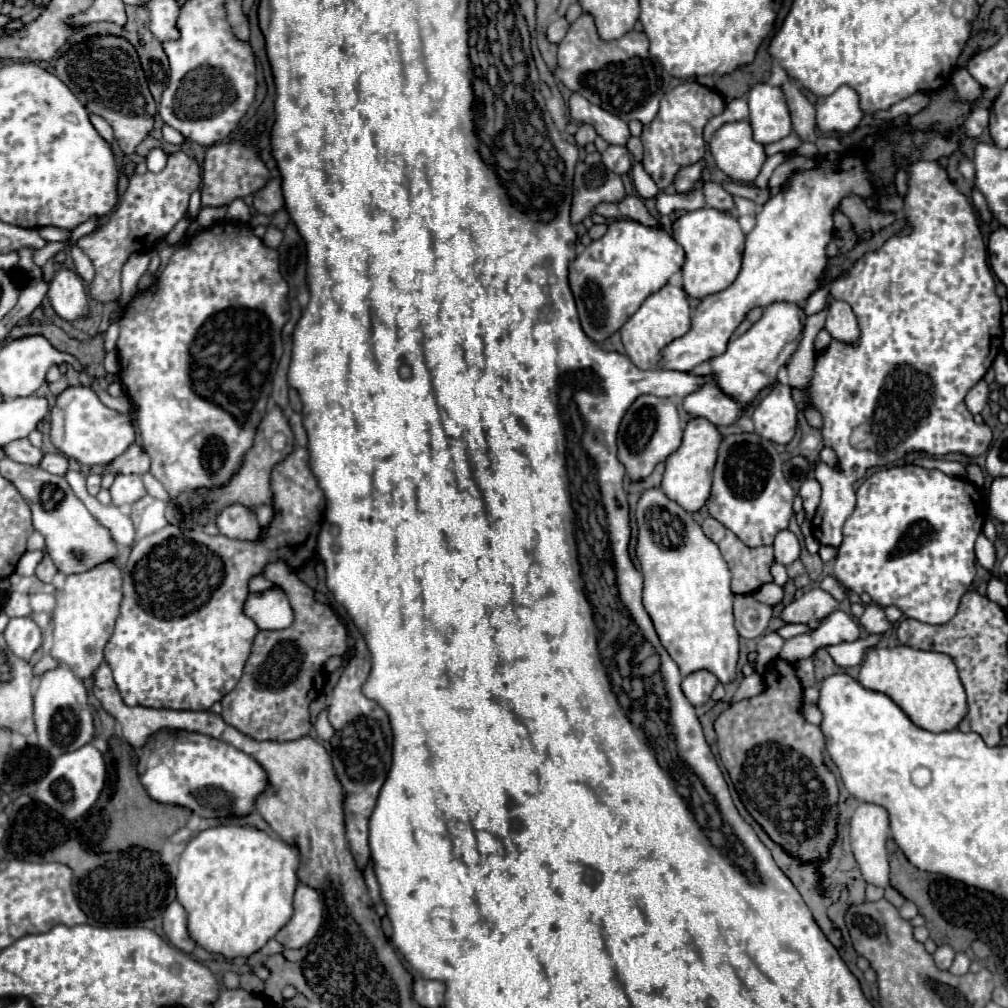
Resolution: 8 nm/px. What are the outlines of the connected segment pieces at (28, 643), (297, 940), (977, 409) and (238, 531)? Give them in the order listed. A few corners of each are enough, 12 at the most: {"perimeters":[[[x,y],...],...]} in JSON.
{"perimeters":[[[10,618],[4,638],[14,656],[30,660],[42,634],[32,618]],[[298,884],[294,916],[276,934],[302,948],[322,924],[322,898]],[[980,380],[966,394],[966,408],[980,414],[988,402],[988,384]],[[242,504],[222,508],[214,522],[220,534],[254,540],[256,514]]]}

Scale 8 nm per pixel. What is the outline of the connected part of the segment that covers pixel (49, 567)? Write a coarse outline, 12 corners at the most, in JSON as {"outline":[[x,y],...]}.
{"outline":[[50,558],[44,560],[36,568],[36,576],[42,582],[52,582],[54,564]]}

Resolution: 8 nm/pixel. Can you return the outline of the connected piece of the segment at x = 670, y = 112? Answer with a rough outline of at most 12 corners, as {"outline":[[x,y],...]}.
{"outline":[[684,82],[644,126],[644,170],[660,190],[706,150],[724,98]]}

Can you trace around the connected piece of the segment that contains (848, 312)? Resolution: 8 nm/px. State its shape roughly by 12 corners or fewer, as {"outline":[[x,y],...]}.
{"outline":[[832,300],[826,330],[832,338],[856,344],[856,316],[848,302]]}

